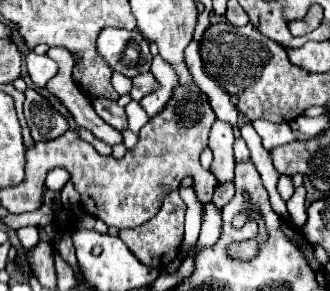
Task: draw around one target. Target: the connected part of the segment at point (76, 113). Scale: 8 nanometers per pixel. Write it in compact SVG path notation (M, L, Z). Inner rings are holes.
M51 48L49 56L59 62L57 76L53 76L49 80L49 84L45 86L49 90L49 94L53 94L57 100L61 100L61 104L71 112L71 116L75 118L79 128L87 128L89 132L93 132L105 144L111 144L111 146L121 144L121 140L123 140L121 132L117 132L115 128L109 128L109 124L105 124L97 116L91 102L73 84L73 80L71 80L73 60L71 60L69 52L65 48Z

